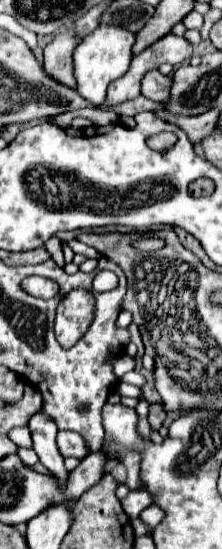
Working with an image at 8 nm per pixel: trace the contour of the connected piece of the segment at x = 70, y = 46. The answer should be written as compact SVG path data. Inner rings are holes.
M75 28L65 30L57 34L47 46L45 46L45 70L61 80L61 84L75 88L75 76L73 76L73 50L77 48L81 40L75 34Z

